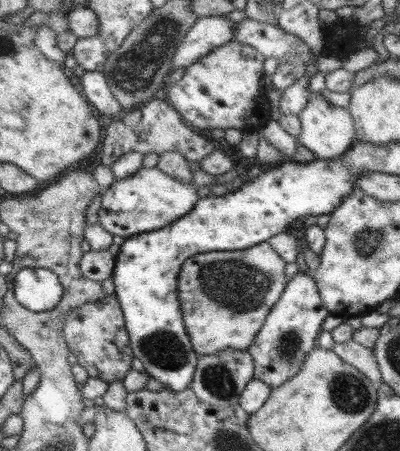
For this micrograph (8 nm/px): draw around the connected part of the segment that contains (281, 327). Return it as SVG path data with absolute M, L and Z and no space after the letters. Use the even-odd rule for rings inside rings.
M300 269L286 282L284 292L268 312L250 347L247 347L254 361L254 378L274 389L296 375L306 355L318 346L322 323L329 314L322 303L316 280Z

